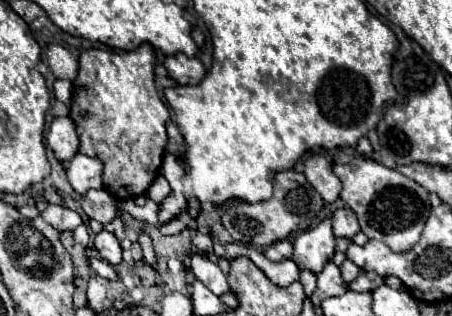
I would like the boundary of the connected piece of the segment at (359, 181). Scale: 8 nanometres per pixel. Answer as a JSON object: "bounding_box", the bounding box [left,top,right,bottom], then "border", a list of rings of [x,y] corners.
{"bounding_box":[334,155,430,253],"border":[[[356,155],[350,163],[344,165],[336,163],[334,173],[342,181],[340,199],[354,211],[360,229],[368,239],[386,243],[394,253],[406,253],[418,243],[430,213],[428,191],[424,187],[402,173],[380,165],[372,157],[362,155]]]}

